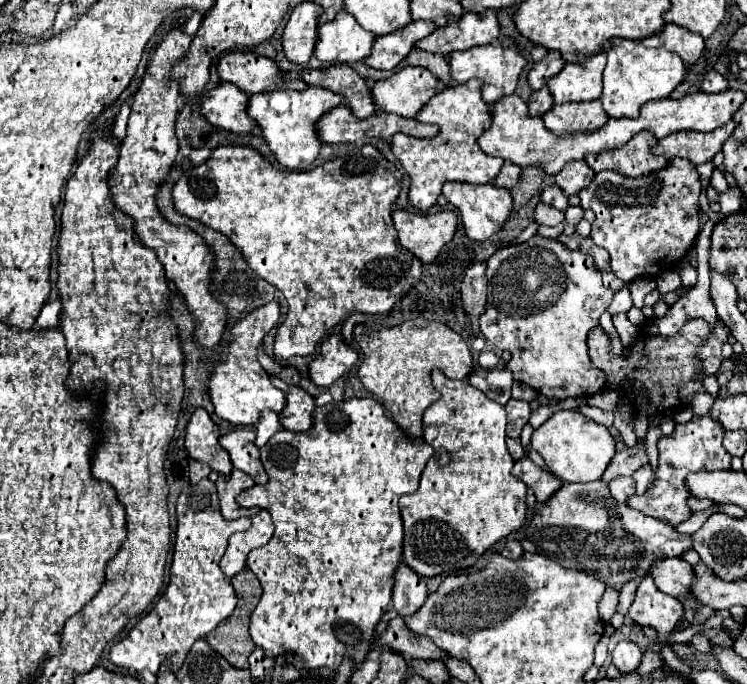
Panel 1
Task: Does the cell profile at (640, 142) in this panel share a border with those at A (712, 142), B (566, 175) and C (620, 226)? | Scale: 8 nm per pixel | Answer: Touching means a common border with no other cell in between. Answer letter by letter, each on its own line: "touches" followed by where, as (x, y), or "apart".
A: touches (657, 153)
B: touches (589, 167)
C: touches (631, 176)

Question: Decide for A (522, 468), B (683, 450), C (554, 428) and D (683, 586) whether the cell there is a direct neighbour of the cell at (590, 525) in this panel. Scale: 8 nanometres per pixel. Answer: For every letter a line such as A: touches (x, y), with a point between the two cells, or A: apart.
A: touches (551, 494)
B: touches (650, 515)
C: touches (575, 482)
D: touches (662, 560)

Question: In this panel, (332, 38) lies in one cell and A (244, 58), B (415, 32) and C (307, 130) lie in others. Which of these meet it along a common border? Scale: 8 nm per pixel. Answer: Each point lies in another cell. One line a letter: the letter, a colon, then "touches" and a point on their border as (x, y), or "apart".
A: apart
B: touches (371, 50)
C: apart

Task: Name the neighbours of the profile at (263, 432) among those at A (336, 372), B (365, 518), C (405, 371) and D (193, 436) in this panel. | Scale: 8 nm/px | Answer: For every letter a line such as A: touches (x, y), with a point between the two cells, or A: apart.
A: apart
B: touches (271, 436)
C: apart
D: apart

